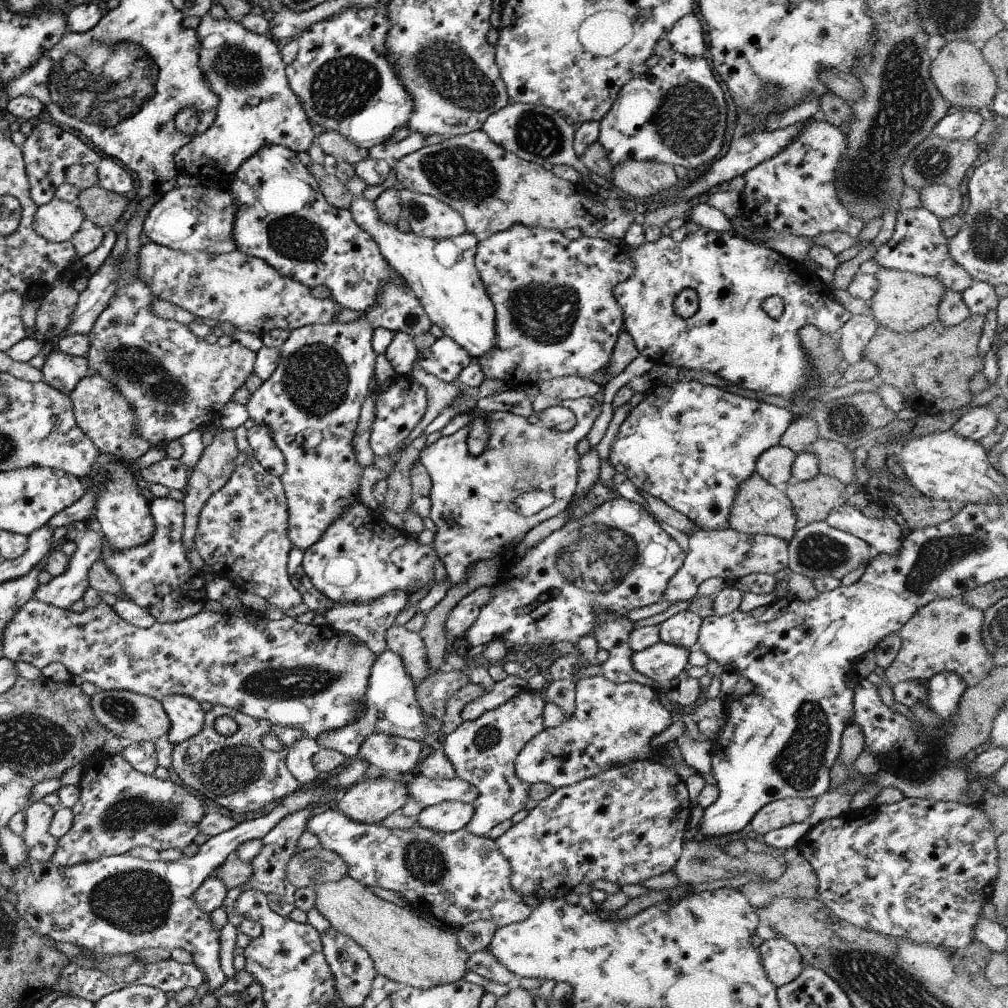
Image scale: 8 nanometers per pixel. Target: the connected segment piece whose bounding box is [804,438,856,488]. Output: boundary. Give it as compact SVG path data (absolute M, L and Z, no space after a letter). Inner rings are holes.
M817 438L805 447L805 452L817 456L818 472L835 477L841 484L849 488L855 486L855 467L853 452L846 445L835 440Z

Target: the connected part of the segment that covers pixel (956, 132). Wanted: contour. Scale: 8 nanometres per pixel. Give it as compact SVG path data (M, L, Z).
M959 109L946 114L933 126L932 134L945 140L968 139L975 136L983 119L977 111L972 109Z

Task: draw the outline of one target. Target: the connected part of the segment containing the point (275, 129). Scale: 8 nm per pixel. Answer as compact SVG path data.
M209 13L201 16L195 32L199 40L197 66L201 68L209 90L217 96L219 104L213 124L201 134L190 136L191 140L173 154L177 174L189 174L200 181L217 179L224 182L243 160L247 160L263 144L285 146L294 153L306 152L314 140L313 130L297 97L288 86L284 64L279 54L280 44L272 41L268 35L258 35L245 30L241 24L229 17L213 18Z

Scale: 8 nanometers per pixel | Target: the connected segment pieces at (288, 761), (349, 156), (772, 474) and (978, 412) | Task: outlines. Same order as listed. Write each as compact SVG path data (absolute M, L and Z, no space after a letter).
M307 737L293 742L285 748L285 766L301 785L307 782L317 782L317 768L313 768L311 758L320 749L313 739Z
M325 130L317 136L316 141L324 154L330 154L336 162L348 162L354 165L356 162L368 157L368 150L355 146L345 140L339 132Z
M779 444L762 452L755 463L755 471L775 487L784 487L791 476L791 465L796 454Z
M973 407L971 412L962 414L951 426L950 430L953 431L955 436L961 436L965 440L972 440L978 442L979 438L991 434L993 428L997 426L997 415L987 407Z

